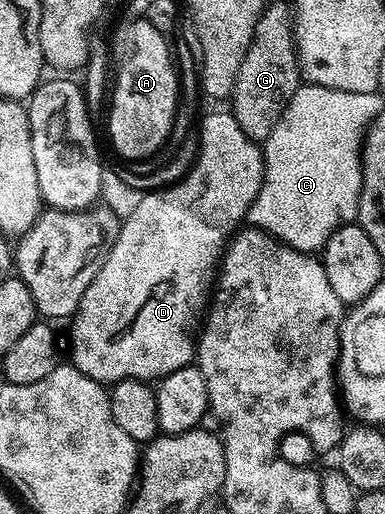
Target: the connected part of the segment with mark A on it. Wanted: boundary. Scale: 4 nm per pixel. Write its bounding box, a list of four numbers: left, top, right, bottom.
[108,19,180,162]

